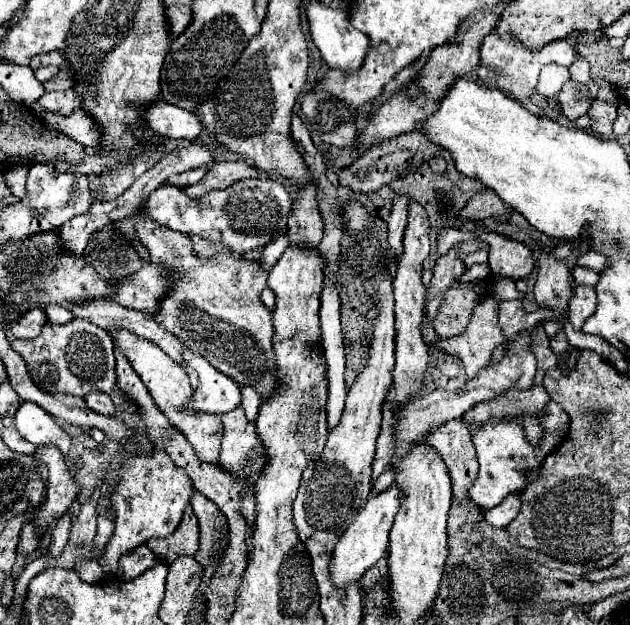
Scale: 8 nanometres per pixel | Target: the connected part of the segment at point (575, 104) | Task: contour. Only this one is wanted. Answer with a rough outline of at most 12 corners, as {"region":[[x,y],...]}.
{"region":[[570,81],[560,91],[560,107],[574,121],[592,105],[588,87]]}

